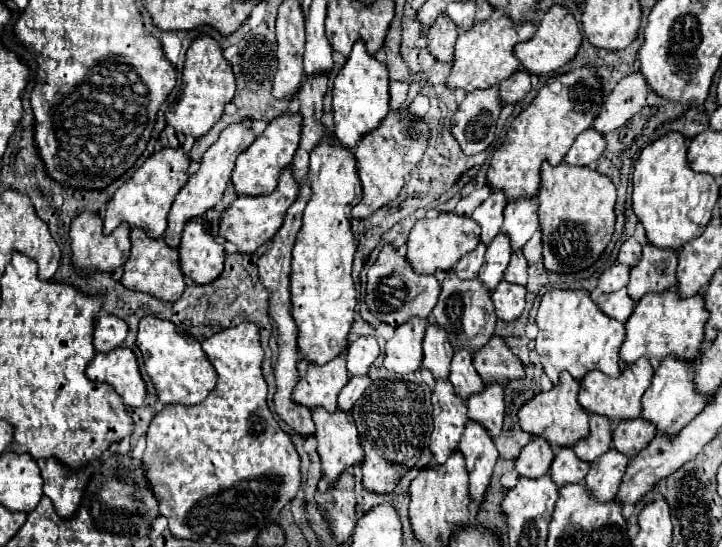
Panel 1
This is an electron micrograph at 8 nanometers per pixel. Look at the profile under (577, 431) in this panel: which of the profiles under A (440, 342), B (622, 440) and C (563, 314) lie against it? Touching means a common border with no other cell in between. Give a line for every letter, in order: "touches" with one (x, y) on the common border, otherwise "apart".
A: apart
B: apart
C: touches (570, 374)

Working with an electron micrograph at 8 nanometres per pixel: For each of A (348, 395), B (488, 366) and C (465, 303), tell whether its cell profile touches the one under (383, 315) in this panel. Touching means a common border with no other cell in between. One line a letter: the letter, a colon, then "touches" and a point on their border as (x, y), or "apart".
A: apart
B: apart
C: touches (436, 303)

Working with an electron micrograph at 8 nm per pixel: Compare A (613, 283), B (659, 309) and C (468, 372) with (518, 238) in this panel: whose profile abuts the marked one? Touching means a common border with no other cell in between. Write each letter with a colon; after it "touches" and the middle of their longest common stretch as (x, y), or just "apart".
A: apart
B: apart
C: apart

